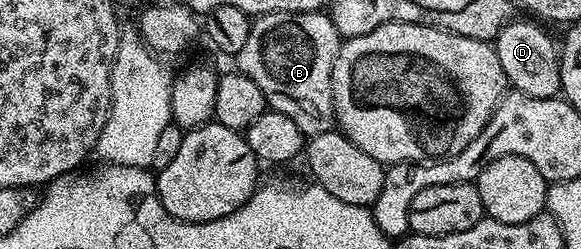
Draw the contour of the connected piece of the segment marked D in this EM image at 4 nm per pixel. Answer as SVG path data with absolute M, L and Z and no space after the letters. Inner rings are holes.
M511 20L493 39L496 56L500 56L500 68L504 68L507 83L517 93L537 98L557 98L562 94L562 63L560 50L550 39L545 25L534 20L518 22ZM538 25L538 26L537 26ZM546 29L546 30L545 30Z

